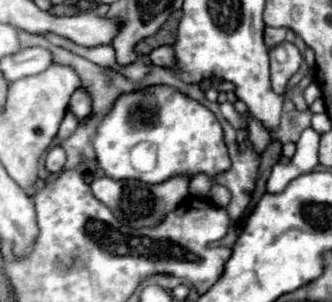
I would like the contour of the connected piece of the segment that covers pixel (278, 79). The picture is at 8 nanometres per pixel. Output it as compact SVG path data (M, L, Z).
M280 43L270 49L270 75L272 75L272 89L276 93L284 93L288 79L300 69L302 55L294 43Z

